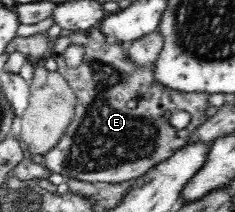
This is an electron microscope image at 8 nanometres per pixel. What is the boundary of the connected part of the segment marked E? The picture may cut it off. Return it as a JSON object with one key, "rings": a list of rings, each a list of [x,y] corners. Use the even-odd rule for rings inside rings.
{"rings":[[[100,25],[88,32],[64,32],[53,39],[47,57],[52,57],[58,63],[57,73],[64,76],[68,85],[73,89],[77,98],[74,119],[58,145],[43,156],[48,169],[64,177],[75,178],[86,183],[106,185],[108,183],[126,183],[144,176],[150,169],[168,159],[175,149],[183,146],[190,140],[190,135],[208,118],[210,97],[206,91],[202,93],[184,93],[169,91],[166,84],[156,80],[153,65],[139,65],[127,56],[127,45],[103,33]],[[70,43],[84,45],[86,57],[84,63],[78,68],[66,66],[64,51]],[[178,109],[186,109],[192,113],[192,125],[184,131],[174,131],[168,125],[170,114]]]}

